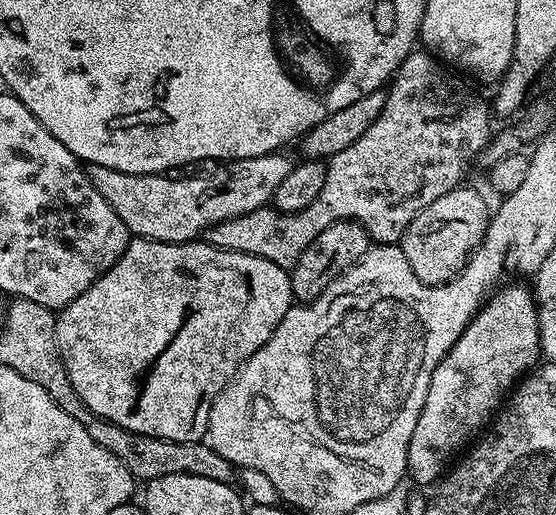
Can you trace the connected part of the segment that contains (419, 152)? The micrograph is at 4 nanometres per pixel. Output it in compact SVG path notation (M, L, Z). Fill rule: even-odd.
M427 51L409 53L387 86L386 107L382 107L382 115L374 119L370 131L366 131L362 139L330 158L327 162L326 183L310 207L297 213L283 213L265 207L246 215L238 215L234 219L226 219L208 229L208 244L235 253L258 255L289 271L296 266L298 259L302 259L302 251L306 251L306 247L310 247L310 243L314 243L314 239L318 239L318 235L322 235L330 223L356 221L364 227L375 244L399 245L406 227L410 227L412 220L422 210L430 207L434 199L446 195L446 191L461 188L463 181L460 180L468 164L479 158L494 132L489 102L483 101L474 90L467 89L459 79L455 72L445 68L433 54Z

